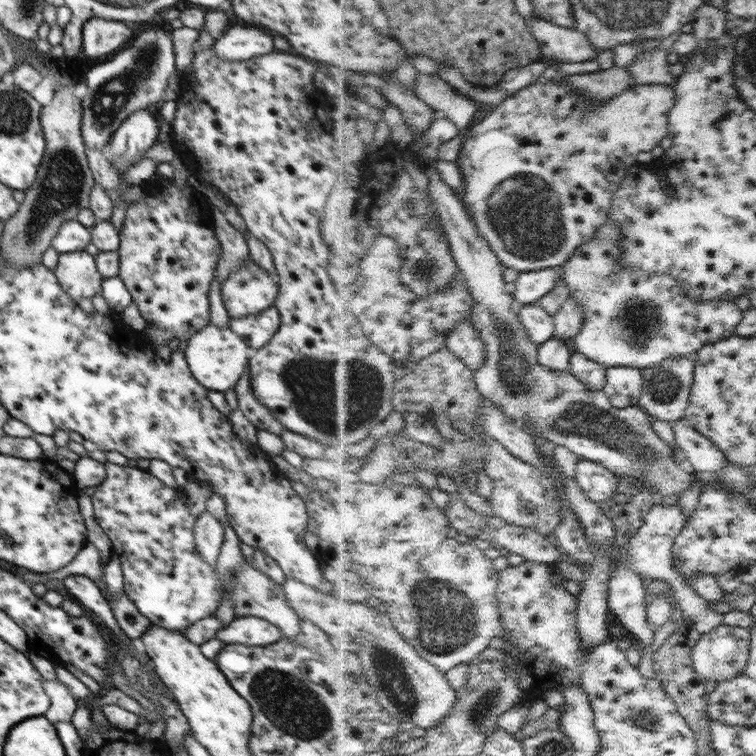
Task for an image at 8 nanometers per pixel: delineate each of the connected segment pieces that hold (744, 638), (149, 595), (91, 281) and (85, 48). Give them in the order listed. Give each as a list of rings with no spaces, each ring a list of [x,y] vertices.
[[[721,625],[713,632],[704,634],[701,642],[694,648],[696,669],[705,680],[712,680],[717,684],[724,680],[735,680],[747,670],[751,660],[752,647],[753,635],[750,628]]]
[[[104,463],[106,478],[91,496],[96,522],[109,536],[113,555],[121,562],[125,596],[140,614],[155,626],[170,631],[184,631],[198,620],[216,615],[221,606],[219,574],[196,551],[194,528],[197,518],[188,509],[184,491],[166,486],[148,470],[127,465]]]
[[[85,250],[60,253],[58,265],[52,272],[76,305],[82,298],[91,299],[102,292],[104,278],[97,270],[95,257]]]
[[[90,18],[84,26],[81,51],[88,58],[100,58],[124,46],[130,36],[132,30],[126,24],[120,24],[116,20]]]

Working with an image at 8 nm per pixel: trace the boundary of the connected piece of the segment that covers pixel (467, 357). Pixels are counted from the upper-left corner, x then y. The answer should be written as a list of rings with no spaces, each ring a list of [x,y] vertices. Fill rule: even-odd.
[[[464,320],[448,336],[448,347],[454,351],[472,370],[478,372],[486,366],[488,345],[476,328],[473,320]]]

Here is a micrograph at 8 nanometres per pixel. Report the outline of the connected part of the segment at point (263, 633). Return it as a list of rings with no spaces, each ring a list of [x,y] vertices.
[[[257,616],[240,617],[226,625],[216,634],[225,645],[269,646],[283,638],[281,631]]]

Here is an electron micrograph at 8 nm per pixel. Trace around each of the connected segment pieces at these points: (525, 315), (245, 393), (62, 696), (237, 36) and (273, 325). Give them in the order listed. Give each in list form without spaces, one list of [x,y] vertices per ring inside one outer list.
[[[541,303],[525,305],[521,310],[522,320],[530,337],[540,346],[556,336],[555,315],[550,314]]]
[[[250,368],[240,376],[233,388],[237,392],[238,409],[257,429],[270,431],[281,436],[286,428],[268,408],[265,408],[255,397],[250,386]]]
[[[44,680],[44,692],[50,698],[50,707],[44,716],[51,722],[62,721],[71,722],[72,714],[78,704],[76,698],[72,696],[72,692],[66,688],[66,684],[62,684],[60,680]]]
[[[236,26],[215,39],[213,48],[218,58],[236,62],[254,58],[256,55],[271,53],[274,51],[274,40],[264,28]]]
[[[270,306],[260,313],[244,317],[229,317],[228,326],[240,337],[244,337],[252,350],[264,346],[280,327],[280,314]]]

